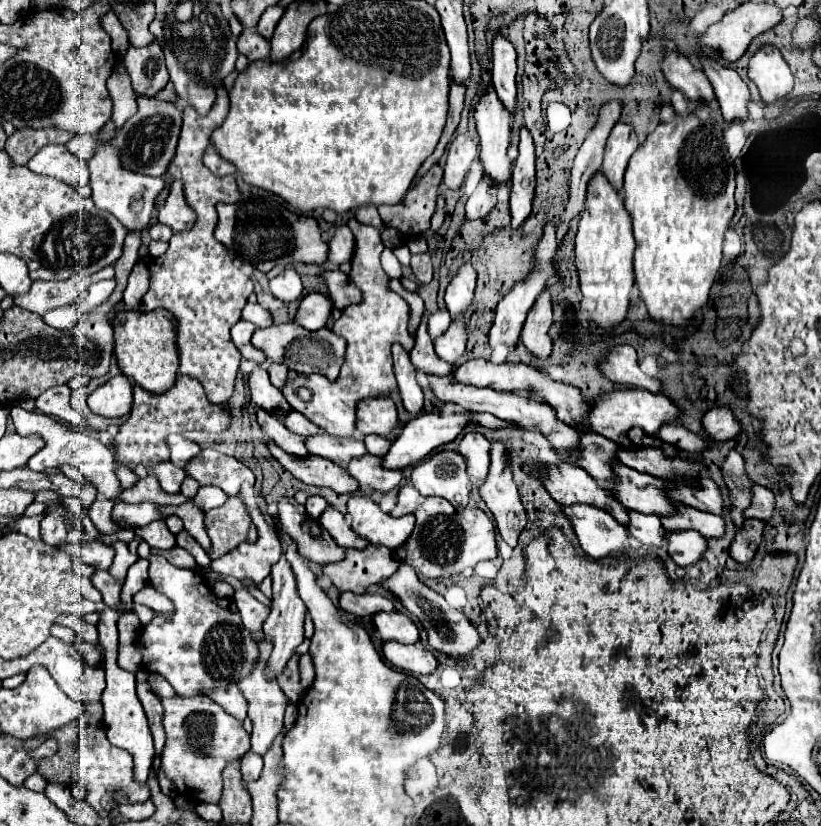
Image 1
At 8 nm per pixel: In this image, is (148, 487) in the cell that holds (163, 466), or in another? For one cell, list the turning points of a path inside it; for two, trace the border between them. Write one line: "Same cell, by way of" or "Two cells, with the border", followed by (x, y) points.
Two cells, with the border (148, 475), (156, 477), (160, 487), (166, 493), (177, 494), (180, 492)

